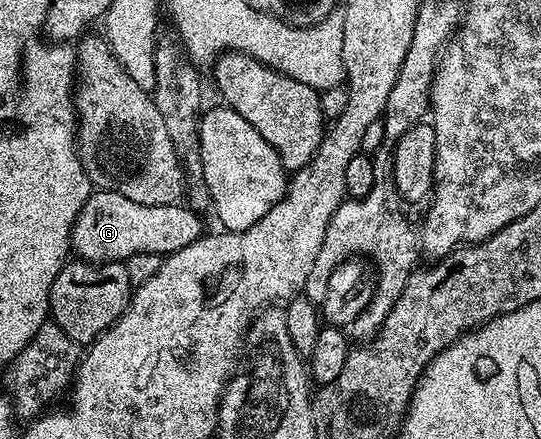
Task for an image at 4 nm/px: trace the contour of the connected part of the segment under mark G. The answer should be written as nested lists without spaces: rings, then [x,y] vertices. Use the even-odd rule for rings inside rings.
[[[94,190],[83,205],[73,226],[72,250],[86,263],[120,263],[135,253],[155,253],[162,257],[191,245],[201,238],[202,216],[188,205],[139,205],[123,193]]]

